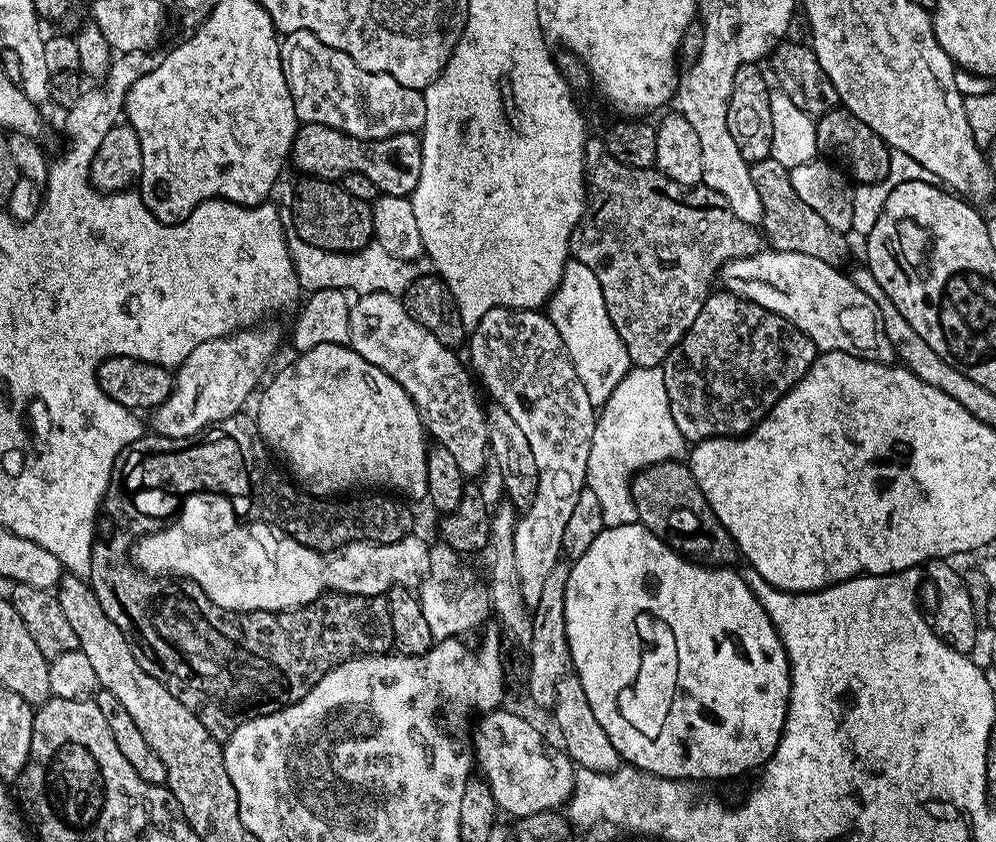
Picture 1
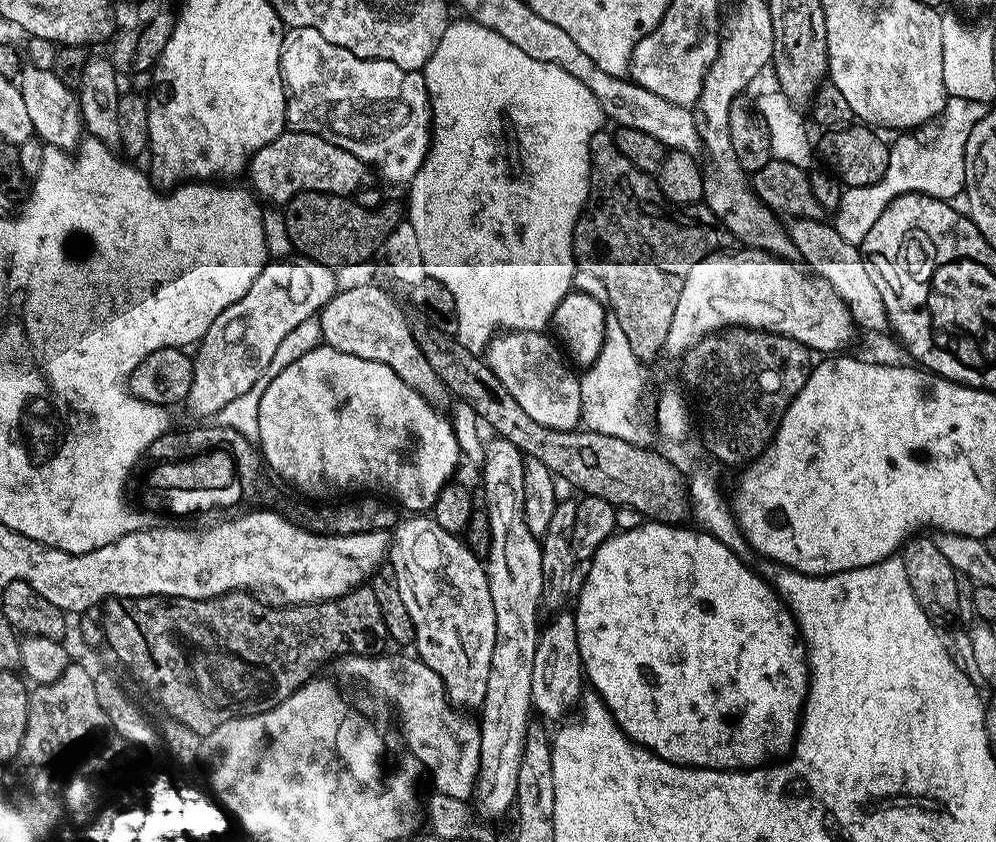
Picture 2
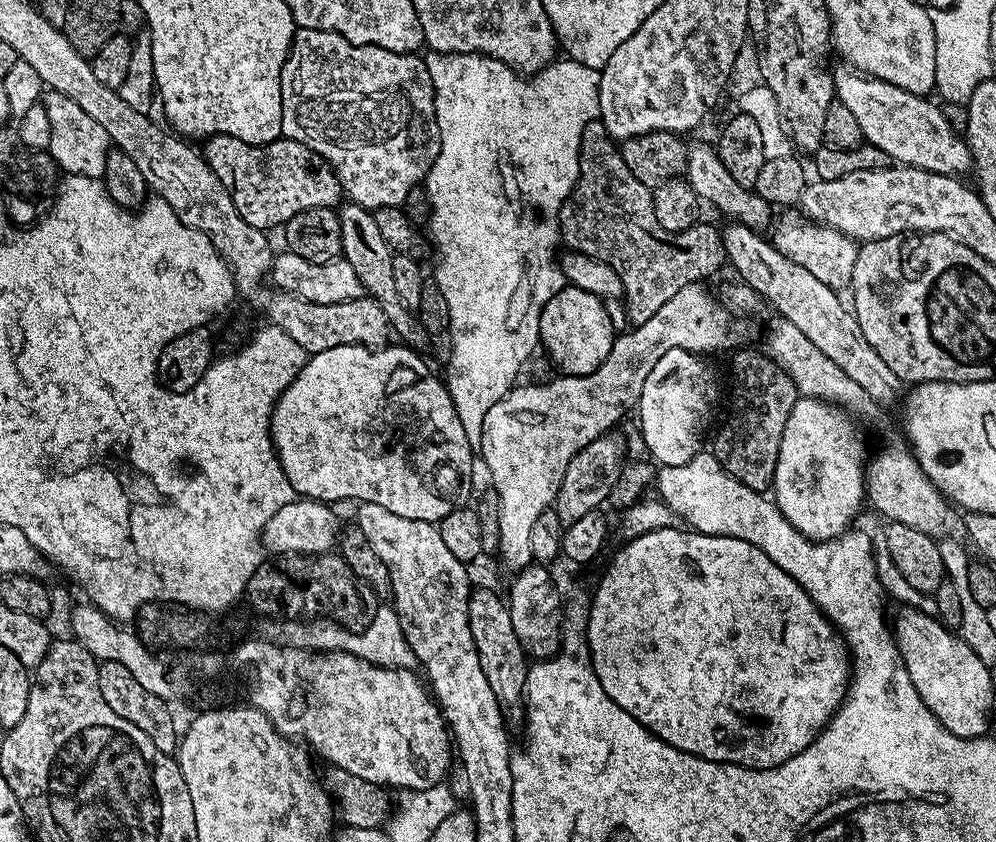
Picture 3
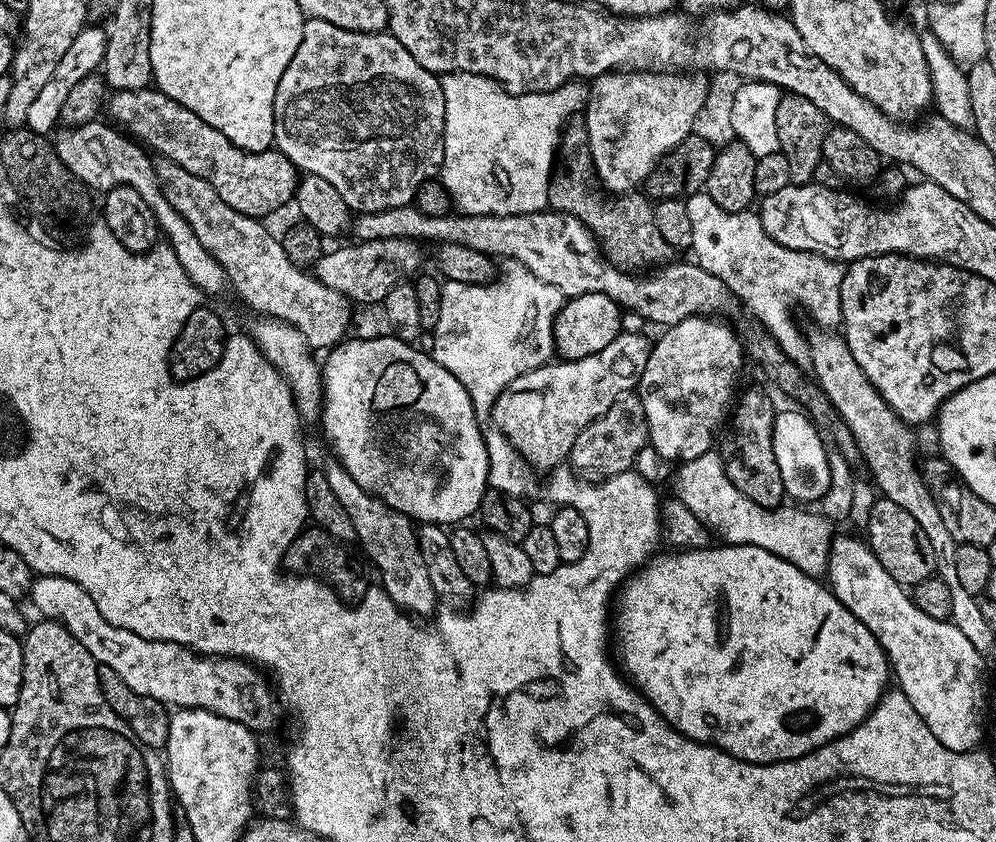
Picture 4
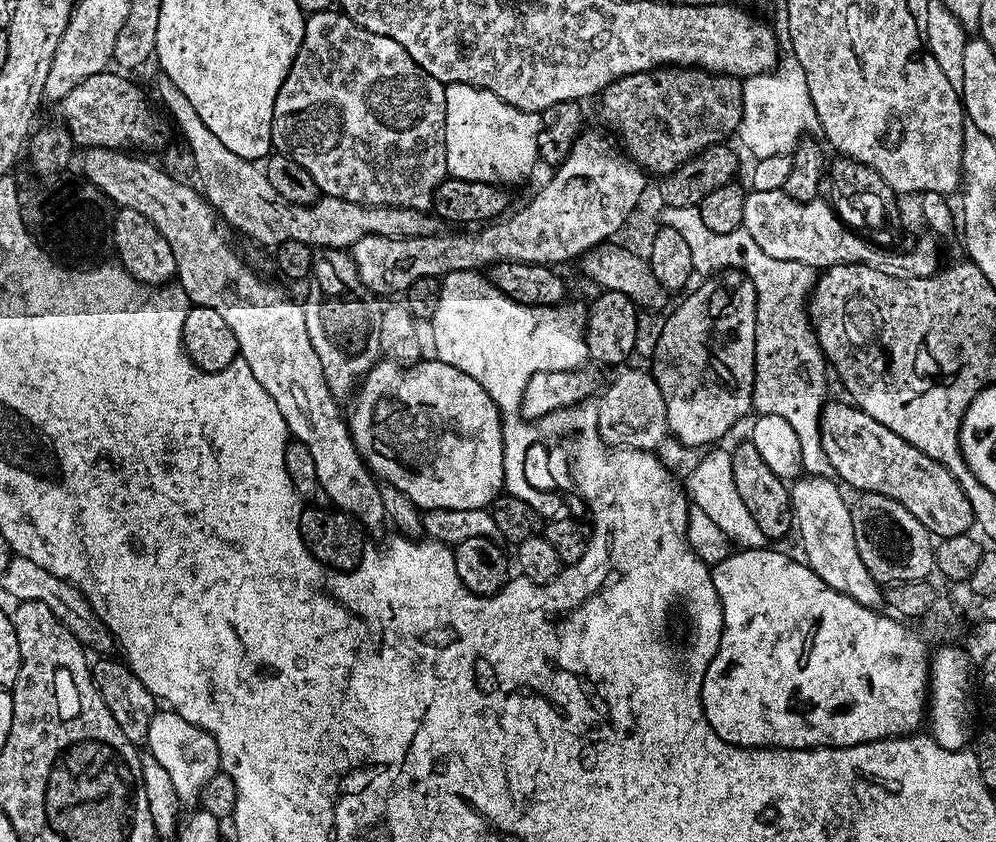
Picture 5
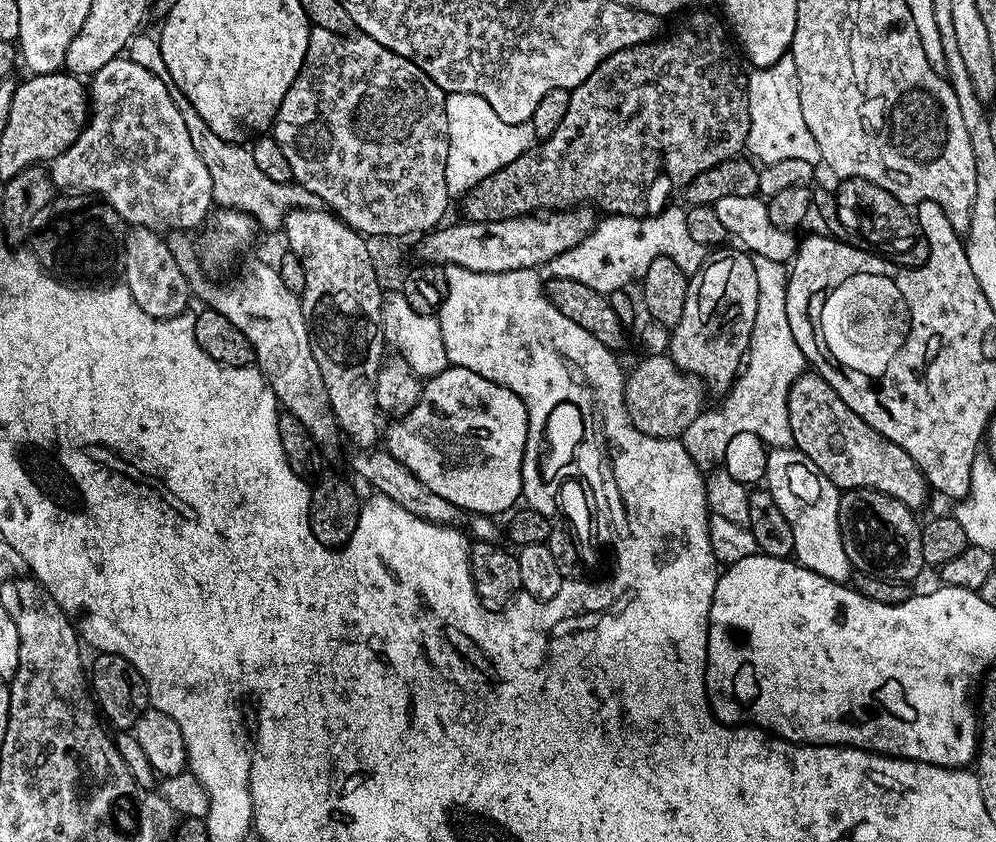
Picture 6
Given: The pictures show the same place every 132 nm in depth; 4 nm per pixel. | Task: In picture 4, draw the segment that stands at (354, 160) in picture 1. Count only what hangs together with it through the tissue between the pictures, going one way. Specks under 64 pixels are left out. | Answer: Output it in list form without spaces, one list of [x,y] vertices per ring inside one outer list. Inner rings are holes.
[[[152,86],[137,92],[113,91],[107,97],[107,106],[113,125],[119,126],[157,157],[172,160],[182,170],[190,170],[190,174],[198,174],[210,182],[226,206],[247,216],[265,218],[283,204],[293,203],[298,170],[279,150],[247,152],[234,146],[222,130],[214,130],[210,122],[202,122],[198,114],[186,110],[186,106]]]

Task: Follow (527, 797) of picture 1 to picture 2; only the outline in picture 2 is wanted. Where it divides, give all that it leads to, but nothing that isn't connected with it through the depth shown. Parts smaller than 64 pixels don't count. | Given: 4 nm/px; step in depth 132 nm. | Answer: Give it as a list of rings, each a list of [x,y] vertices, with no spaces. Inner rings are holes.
[[[347,655],[339,661],[340,672],[348,680],[361,680],[378,699],[396,707],[404,723],[407,751],[436,779],[435,791],[467,801],[480,775],[479,723],[454,707],[444,691],[442,678],[438,678],[419,656],[388,655]]]

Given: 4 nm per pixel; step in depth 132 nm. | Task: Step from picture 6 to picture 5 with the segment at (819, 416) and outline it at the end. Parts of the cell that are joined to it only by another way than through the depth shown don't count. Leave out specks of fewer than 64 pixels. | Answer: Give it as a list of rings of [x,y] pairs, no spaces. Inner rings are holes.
[[[848,402],[825,403],[824,410],[820,413],[820,441],[833,473],[845,485],[848,483],[850,487],[856,488],[857,493],[873,492],[894,498],[894,502],[906,506],[906,510],[910,510],[910,514],[914,514],[914,518],[918,518],[918,522],[922,522],[922,526],[926,526],[926,530],[931,532],[933,537],[963,536],[973,527],[970,502],[948,470],[934,458],[922,454],[922,450],[910,446],[910,442],[898,438],[898,434],[886,430],[882,422],[874,422],[874,418],[870,418],[870,414],[866,414],[862,409]]]

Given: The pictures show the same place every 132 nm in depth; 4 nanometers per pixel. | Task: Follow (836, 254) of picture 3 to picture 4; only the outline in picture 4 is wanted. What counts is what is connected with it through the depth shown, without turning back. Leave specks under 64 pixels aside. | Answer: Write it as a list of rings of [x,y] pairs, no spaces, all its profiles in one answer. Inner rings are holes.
[[[706,190],[696,193],[691,201],[694,238],[690,249],[695,263],[710,274],[722,278],[737,301],[748,304],[752,316],[764,328],[769,328],[777,344],[789,358],[803,353],[806,340],[800,337],[792,321],[792,307],[796,300],[816,315],[820,326],[828,326],[840,315],[840,291],[846,268],[841,261],[813,252],[790,250],[770,238],[762,230],[762,222],[755,211],[728,212]]]

